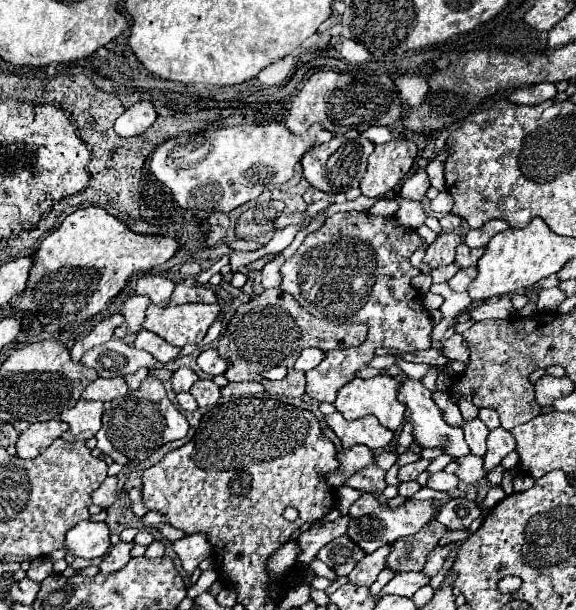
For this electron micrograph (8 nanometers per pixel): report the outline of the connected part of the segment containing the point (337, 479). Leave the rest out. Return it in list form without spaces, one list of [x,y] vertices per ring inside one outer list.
[[[367,446],[347,448],[347,450],[343,450],[343,452],[337,454],[337,460],[341,462],[339,470],[335,470],[333,474],[327,474],[327,482],[333,488],[341,488],[347,482],[347,478],[351,478],[355,472],[359,472],[359,470],[375,464],[373,450],[369,450]]]

